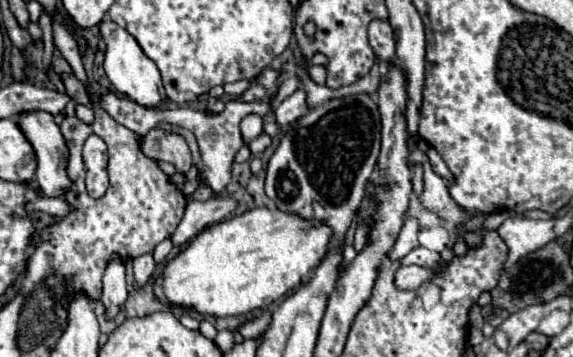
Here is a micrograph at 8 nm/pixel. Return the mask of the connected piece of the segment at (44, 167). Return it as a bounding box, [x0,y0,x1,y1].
[16,111,70,197]

